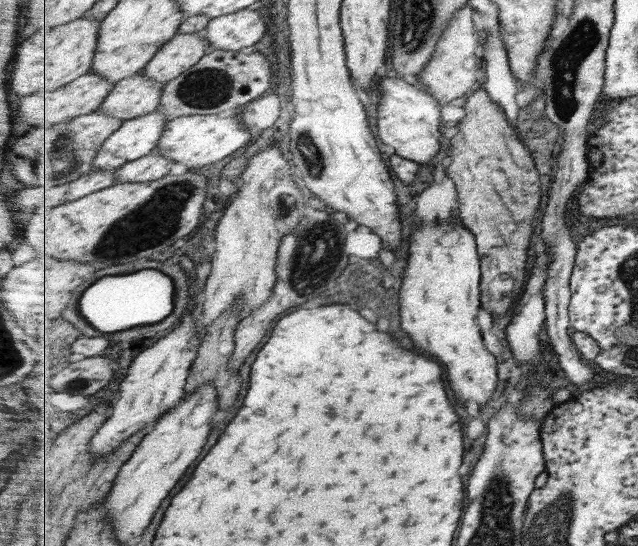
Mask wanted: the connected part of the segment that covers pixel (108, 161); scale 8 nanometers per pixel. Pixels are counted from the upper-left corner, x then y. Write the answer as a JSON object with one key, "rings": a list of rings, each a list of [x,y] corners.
{"rings":[[[160,110],[125,121],[100,147],[92,171],[118,170],[126,163],[152,153],[168,123],[168,116]]]}

